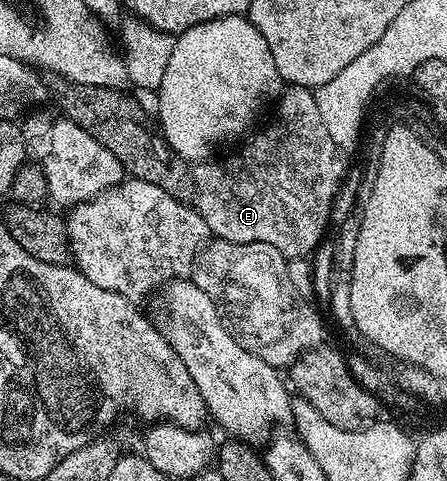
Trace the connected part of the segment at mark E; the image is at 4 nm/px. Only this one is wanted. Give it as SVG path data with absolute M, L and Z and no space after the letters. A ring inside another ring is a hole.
M296 84L283 87L273 112L274 121L263 132L255 131L235 156L230 156L227 160L211 158L193 165L193 203L204 218L206 231L211 237L237 244L264 242L268 246L276 246L276 250L280 250L287 258L306 258L326 232L330 207L342 184L342 171L346 164L342 161L340 146L334 136L328 134L324 118L320 118L320 106L316 106L316 98L311 89Z

